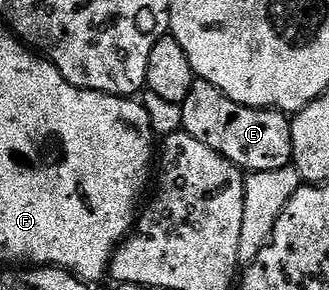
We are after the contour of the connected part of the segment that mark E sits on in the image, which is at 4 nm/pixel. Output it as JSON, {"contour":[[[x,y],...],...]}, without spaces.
{"contour":[[[195,81],[192,92],[180,103],[182,130],[200,144],[208,144],[212,152],[220,152],[243,172],[272,172],[293,163],[290,118],[280,110],[257,110],[236,104],[212,84]]]}

